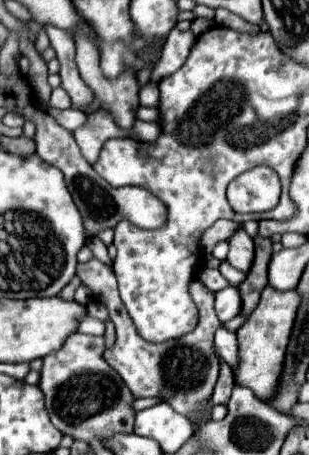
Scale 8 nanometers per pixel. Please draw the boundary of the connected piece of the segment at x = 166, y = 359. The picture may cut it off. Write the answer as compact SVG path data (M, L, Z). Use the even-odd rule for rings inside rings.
M92 258L87 264L77 264L77 276L85 286L89 286L95 294L95 300L103 302L109 308L111 322L117 330L117 340L111 350L103 354L103 358L109 362L111 368L119 372L127 388L133 392L135 398L161 398L165 400L175 412L183 414L191 420L191 424L199 424L203 420L203 412L211 400L217 376L219 376L219 358L213 348L213 334L221 326L219 318L215 316L215 292L207 290L198 279L193 279L189 286L190 295L193 296L197 308L199 308L199 324L193 332L181 336L181 340L167 340L161 344L153 344L143 340L131 316L125 312L125 306L121 304L117 280L111 268L107 268L97 258Z

